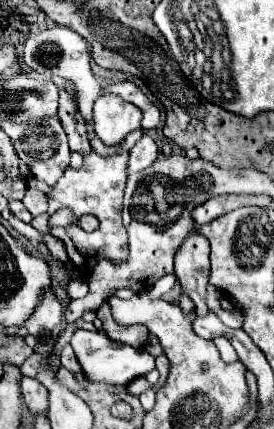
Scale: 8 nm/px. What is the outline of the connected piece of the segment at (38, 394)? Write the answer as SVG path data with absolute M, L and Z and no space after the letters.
M33 377L21 379L21 391L23 399L31 413L47 413L47 389Z

